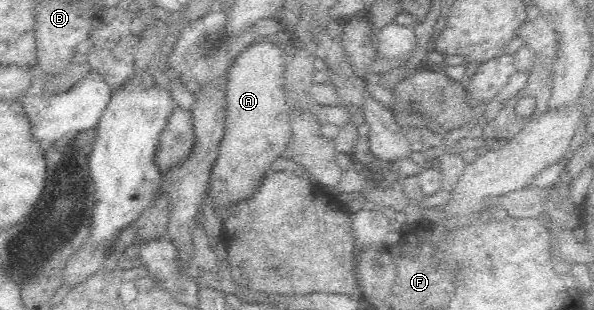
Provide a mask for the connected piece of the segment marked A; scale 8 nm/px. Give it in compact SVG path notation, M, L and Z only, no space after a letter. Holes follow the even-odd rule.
M265 38L261 44L253 44L241 52L231 64L225 76L225 121L224 136L218 148L219 158L210 174L210 196L215 212L220 219L227 216L231 204L249 198L263 182L265 172L271 164L285 155L291 138L291 113L283 90L283 72L290 50L288 41L285 48L279 48ZM283 54L287 54L283 62Z

